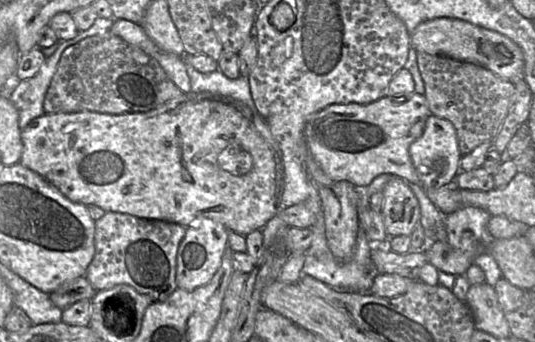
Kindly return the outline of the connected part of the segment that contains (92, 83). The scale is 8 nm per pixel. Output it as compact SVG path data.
M109 31L68 47L46 92L46 114L95 111L107 114L148 112L179 98L183 92L156 59Z

